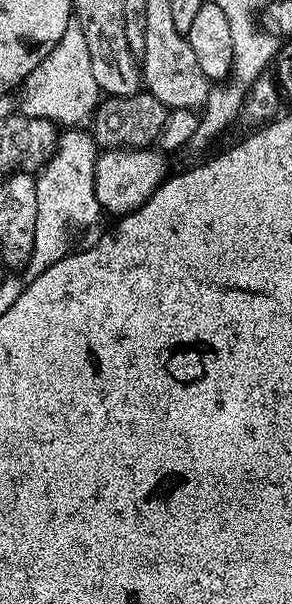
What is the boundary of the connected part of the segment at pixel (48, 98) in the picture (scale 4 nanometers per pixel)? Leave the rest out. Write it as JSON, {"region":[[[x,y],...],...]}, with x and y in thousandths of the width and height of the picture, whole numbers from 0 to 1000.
{"region":[[[271,36],[226,43],[226,56],[199,63],[185,83],[171,83],[164,94],[89,127],[68,156],[62,179],[79,190],[164,199],[195,209],[274,205],[288,197],[291,204],[325,187],[349,154],[308,118],[308,83],[295,78],[295,56],[281,56]]]}

